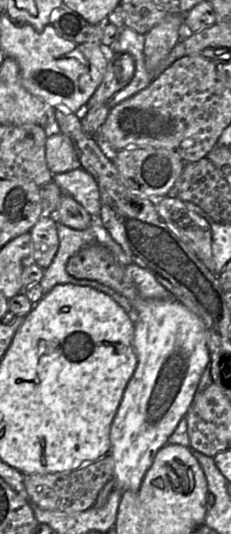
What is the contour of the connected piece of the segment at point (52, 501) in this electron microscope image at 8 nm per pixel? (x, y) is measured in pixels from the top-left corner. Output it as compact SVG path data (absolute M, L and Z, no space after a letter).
M108 454L73 471L50 474L24 474L23 482L30 500L39 508L65 513L81 512L92 507L108 480L113 478L115 462Z

